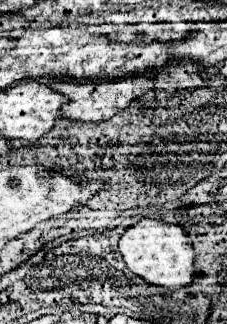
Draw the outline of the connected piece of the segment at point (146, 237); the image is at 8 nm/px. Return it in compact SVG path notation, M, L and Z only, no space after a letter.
M142 218L138 224L126 228L126 232L118 242L118 248L122 252L126 266L134 274L144 278L148 284L176 290L192 282L194 250L192 250L192 244L188 242L188 234L178 224L166 224L162 220Z

